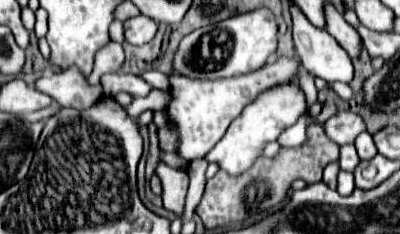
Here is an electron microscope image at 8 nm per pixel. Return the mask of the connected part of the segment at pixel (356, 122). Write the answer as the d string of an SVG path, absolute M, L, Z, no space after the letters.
M338 110L322 126L326 130L326 136L332 142L336 142L338 146L354 142L356 134L362 132L362 130L366 130L362 118L358 114L354 114L354 112L348 112L348 110Z

